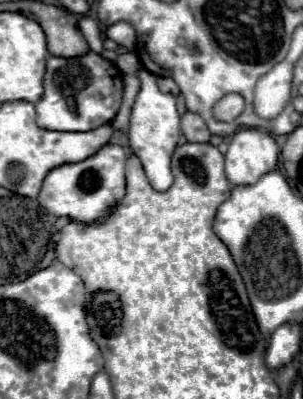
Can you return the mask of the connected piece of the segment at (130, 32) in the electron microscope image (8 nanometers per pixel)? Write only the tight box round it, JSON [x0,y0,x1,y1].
[108,21,136,51]

